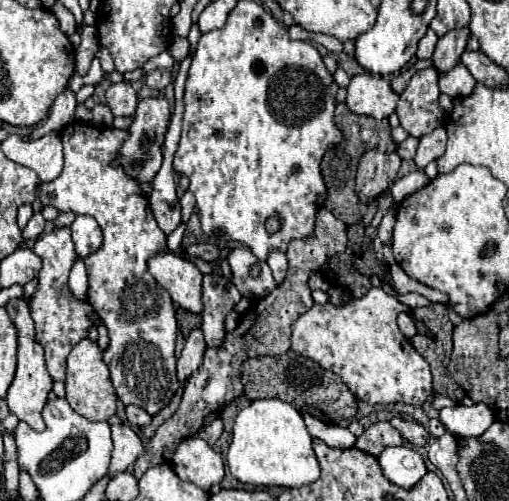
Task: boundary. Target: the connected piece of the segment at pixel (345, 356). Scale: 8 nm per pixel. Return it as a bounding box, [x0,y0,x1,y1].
[292,287,432,405]

